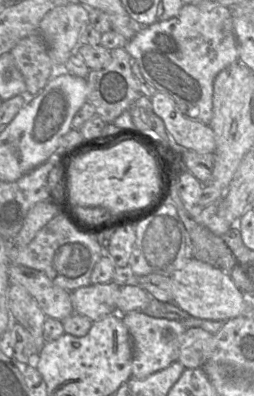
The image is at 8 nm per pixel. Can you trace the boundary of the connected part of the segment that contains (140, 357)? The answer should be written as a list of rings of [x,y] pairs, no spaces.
[[[130,311],[120,315],[132,339],[133,378],[144,379],[178,361],[183,335],[187,330],[181,322],[151,317],[143,311]]]

